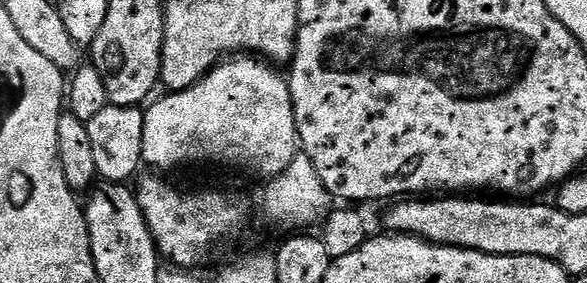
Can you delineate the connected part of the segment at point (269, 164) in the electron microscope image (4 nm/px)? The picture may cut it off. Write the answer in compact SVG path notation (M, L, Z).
M234 55L215 65L192 87L179 93L167 92L160 103L145 110L143 162L154 171L182 169L185 165L227 165L263 179L280 175L300 152L300 142L289 80L274 69L271 62L257 55Z

